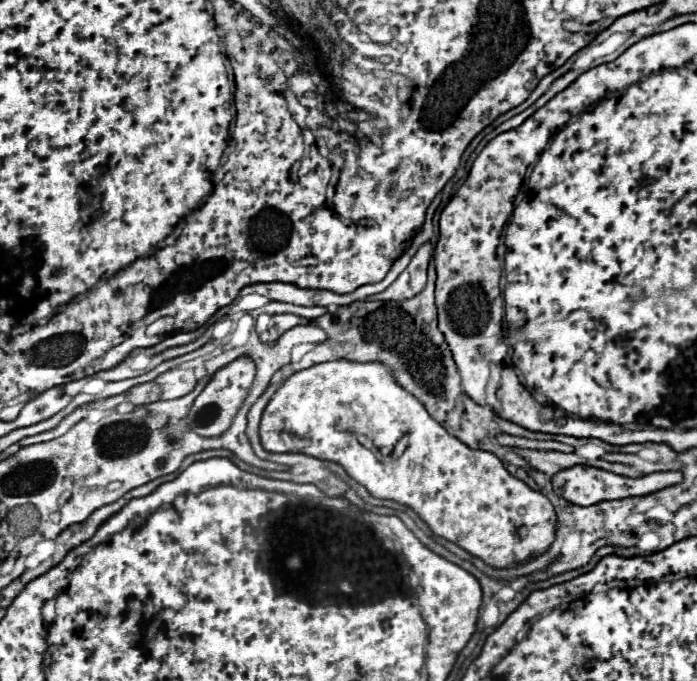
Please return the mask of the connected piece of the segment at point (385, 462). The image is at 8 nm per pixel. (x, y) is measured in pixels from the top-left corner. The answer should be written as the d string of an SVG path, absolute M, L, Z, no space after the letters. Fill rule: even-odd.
M334 360L292 374L274 392L262 414L260 440L268 452L302 453L340 464L348 476L362 484L372 496L412 508L436 536L456 542L490 566L506 568L524 562L544 552L554 542L556 512L550 500L514 478L492 452L472 450L450 436L412 394L396 384L390 368L380 362L360 364ZM402 440L404 446L400 450L398 444ZM520 526L528 526L528 536L524 540L518 536Z

